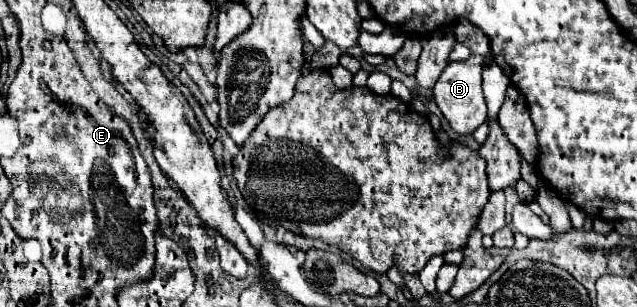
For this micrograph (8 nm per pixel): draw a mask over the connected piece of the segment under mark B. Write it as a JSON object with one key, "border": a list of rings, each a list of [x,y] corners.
{"border":[[[473,55],[467,61],[451,61],[433,87],[433,99],[455,133],[471,135],[481,123],[485,123],[487,105],[481,91],[481,57]]]}

